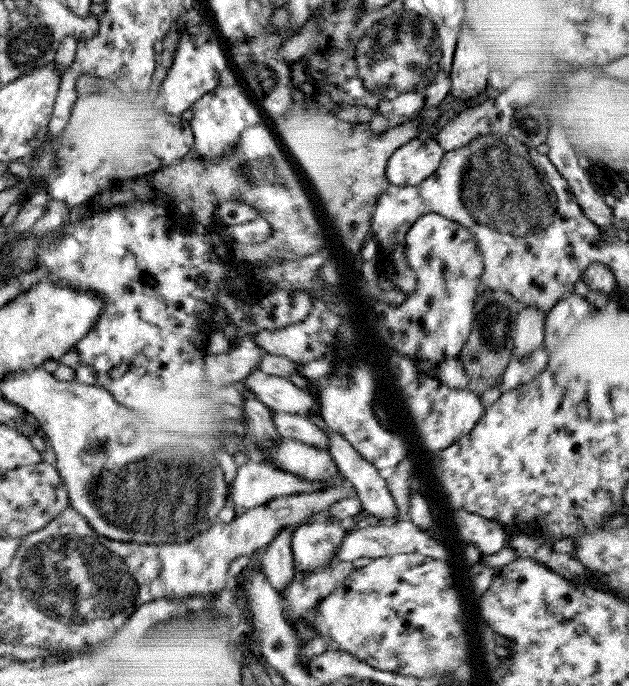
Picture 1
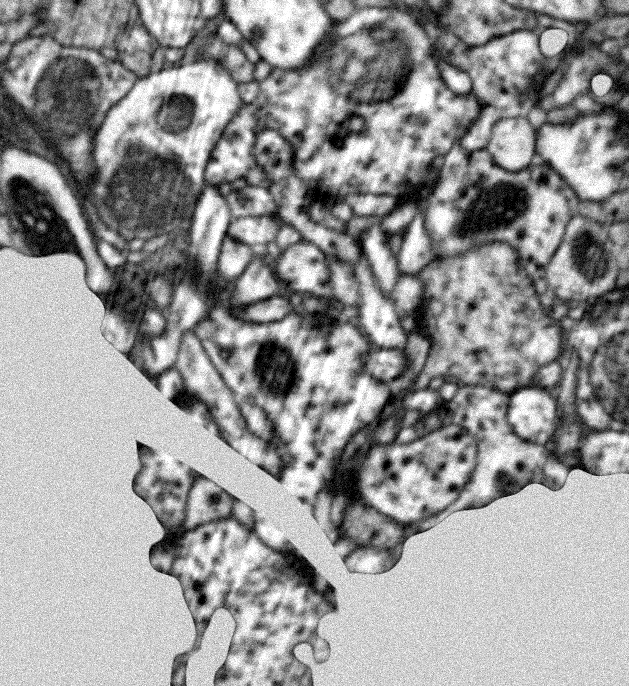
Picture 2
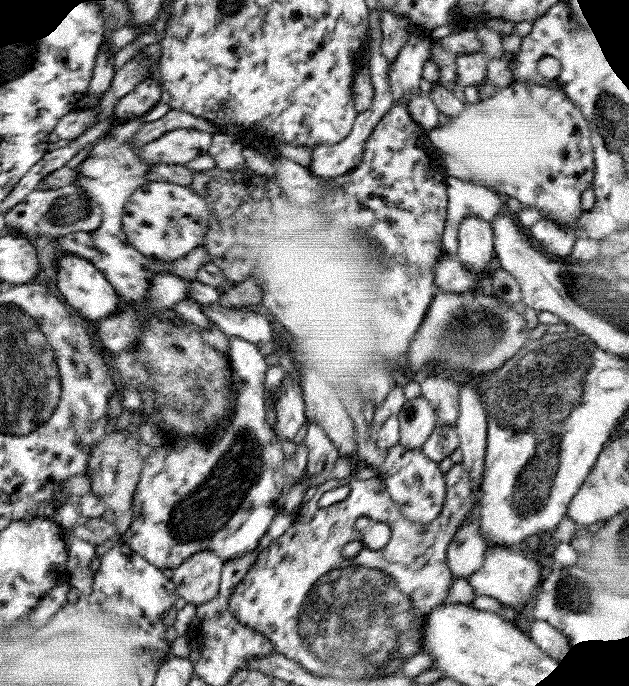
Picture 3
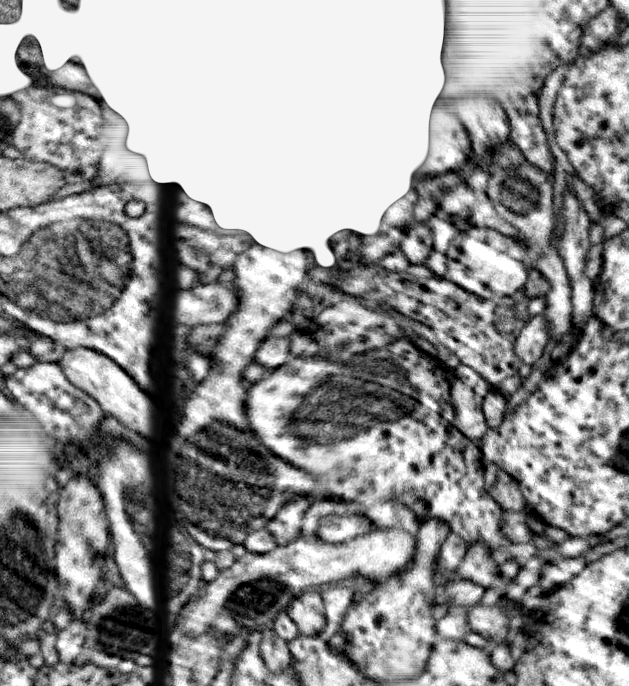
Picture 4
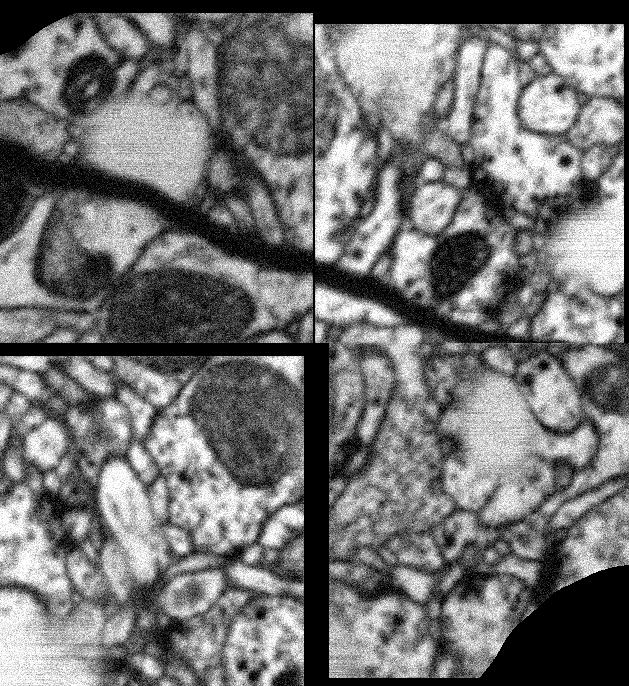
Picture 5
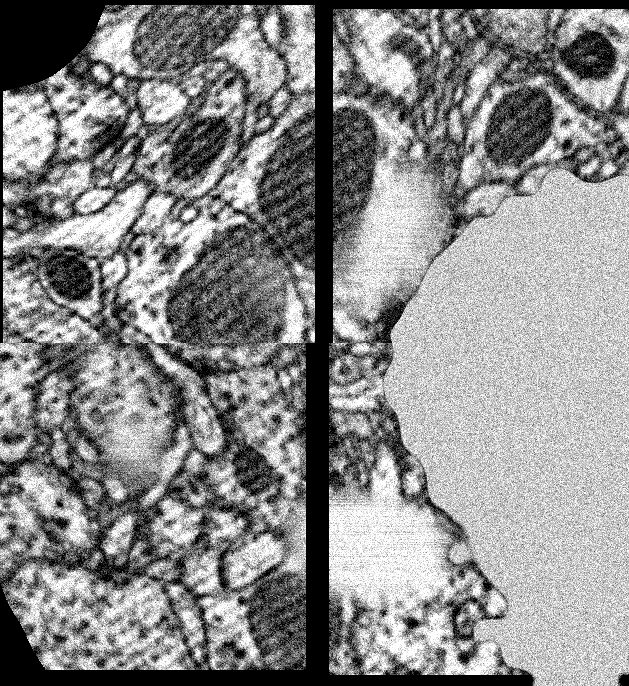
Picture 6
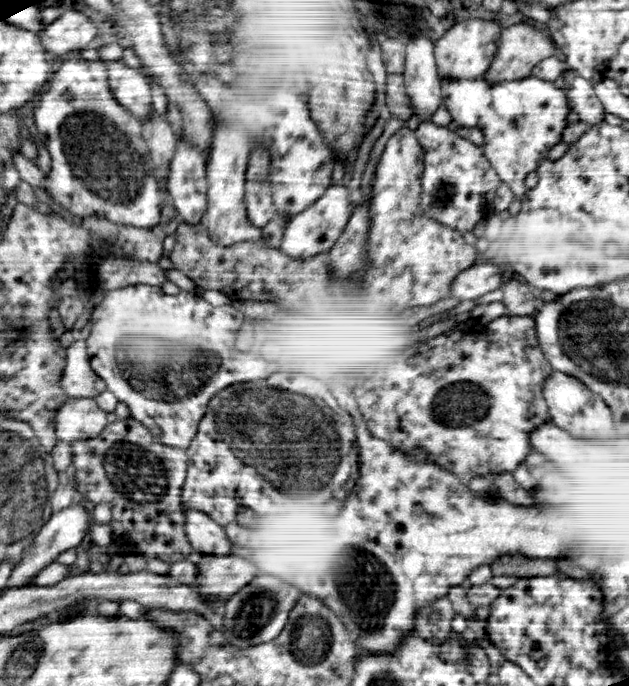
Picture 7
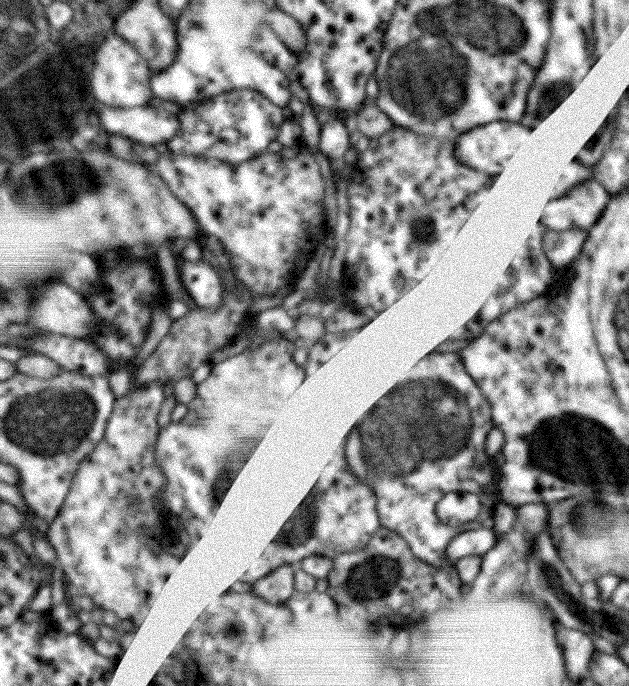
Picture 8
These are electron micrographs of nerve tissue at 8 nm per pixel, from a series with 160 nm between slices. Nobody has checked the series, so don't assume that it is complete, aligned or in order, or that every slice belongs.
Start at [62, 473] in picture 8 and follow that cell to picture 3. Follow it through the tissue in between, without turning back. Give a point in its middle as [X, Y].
[508, 574]

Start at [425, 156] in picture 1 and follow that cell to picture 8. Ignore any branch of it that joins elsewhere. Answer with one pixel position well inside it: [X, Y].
[500, 148]

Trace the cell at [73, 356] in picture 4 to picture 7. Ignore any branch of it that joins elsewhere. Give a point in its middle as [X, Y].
[127, 84]

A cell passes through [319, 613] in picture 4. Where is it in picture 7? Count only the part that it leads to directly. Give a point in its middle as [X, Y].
[65, 529]

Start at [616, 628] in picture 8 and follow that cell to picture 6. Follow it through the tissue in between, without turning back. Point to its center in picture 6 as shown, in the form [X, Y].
[70, 280]

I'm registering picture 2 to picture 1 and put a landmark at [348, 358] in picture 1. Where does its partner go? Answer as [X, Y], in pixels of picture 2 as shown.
[309, 312]

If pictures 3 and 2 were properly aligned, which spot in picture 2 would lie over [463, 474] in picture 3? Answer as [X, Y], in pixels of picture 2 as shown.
[227, 162]

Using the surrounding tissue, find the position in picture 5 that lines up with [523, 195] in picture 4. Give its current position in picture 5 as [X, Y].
[540, 477]

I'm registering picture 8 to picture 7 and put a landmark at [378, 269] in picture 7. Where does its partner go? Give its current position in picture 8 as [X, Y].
[260, 232]

